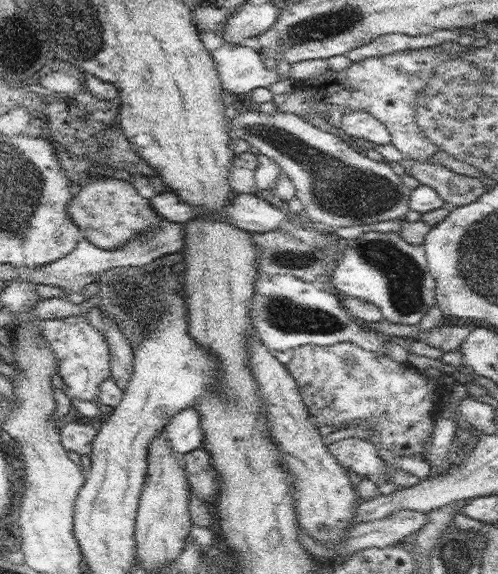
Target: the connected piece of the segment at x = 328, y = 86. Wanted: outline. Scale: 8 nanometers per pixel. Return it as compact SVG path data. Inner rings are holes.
M425 47L413 49L413 52L399 51L365 58L363 61L352 62L345 70L333 71L329 68L318 77L293 81L293 93L274 94L272 101L276 102L281 111L299 116L318 114L327 117L333 106L341 106L344 114L358 110L369 111L389 129L391 144L404 156L429 161L440 148L423 134L416 119L414 102L417 93L428 85L432 74L436 73L436 66L447 60L445 54L440 52L439 47L436 50ZM319 112L324 113L320 115Z

